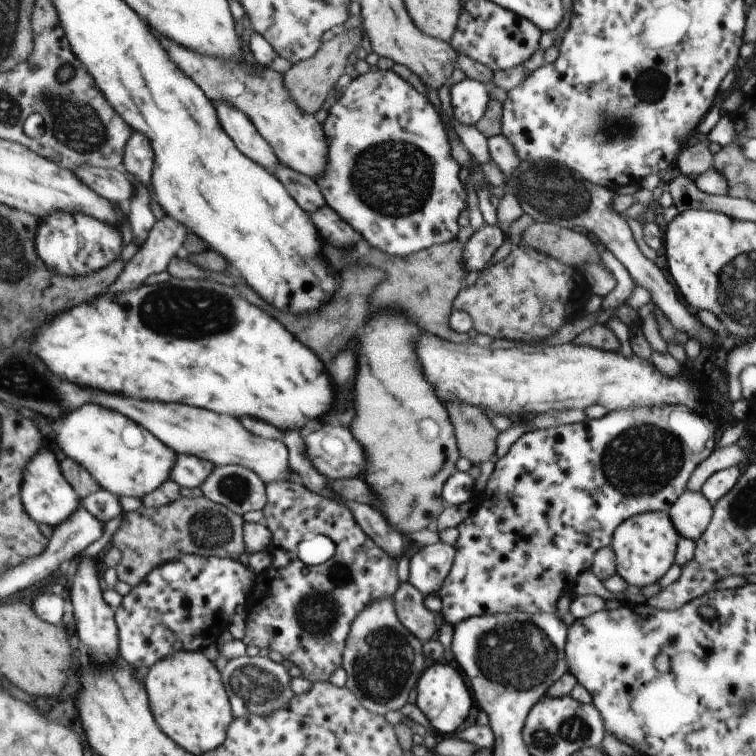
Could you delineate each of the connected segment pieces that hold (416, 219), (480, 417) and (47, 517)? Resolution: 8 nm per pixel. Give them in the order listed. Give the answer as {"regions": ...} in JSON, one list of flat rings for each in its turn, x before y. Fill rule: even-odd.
{"regions":[[[391,69,370,70,363,74,354,74,352,79,347,84,342,93,335,97,334,104,329,107,325,120,321,122,324,129,325,144,328,150,328,162,325,170,319,174,317,184,321,187,326,205,344,220,362,237,363,243,376,248,379,252,387,253,388,255,398,255,399,257,407,257,410,254,419,252,428,248,428,246,441,244,441,242,449,242,455,238,455,234,459,232,457,226,457,216,463,208,463,188,457,180,457,172,459,172,459,164,451,158,449,154,449,146,447,146,447,138,445,138,445,130,441,126,441,120,435,112,435,108,429,104,429,100,417,92,411,84,403,78,399,78,397,74,393,74]],[[449,406,449,422,453,422,453,434,457,438,457,450,460,450,461,458,466,458,471,465,479,465,489,460,495,452,495,438,500,433,477,406]],[[41,450,29,460,29,464,25,466,24,486,21,492,29,516,38,524,48,524,53,530,71,518,79,510,79,506,82,506,81,496,65,478,60,462,49,450]]]}

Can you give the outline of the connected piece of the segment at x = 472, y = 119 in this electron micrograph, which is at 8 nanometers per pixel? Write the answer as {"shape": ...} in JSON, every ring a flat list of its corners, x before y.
{"shape":[[463,78,449,88,453,118,465,125,473,125,484,116,489,95,488,85,473,78]]}

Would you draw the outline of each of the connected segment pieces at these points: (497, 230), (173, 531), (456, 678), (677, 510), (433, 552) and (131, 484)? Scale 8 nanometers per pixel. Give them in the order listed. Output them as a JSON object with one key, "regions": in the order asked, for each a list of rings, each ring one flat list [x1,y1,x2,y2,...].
{"regions":[[[484,224,471,234,464,244,465,272,477,272,485,269,485,264,491,260,493,252,499,248,505,239,505,233,500,224]],[[205,495,191,498,181,496,163,508,146,507,143,504,136,511,126,512,113,534,112,544,122,552,119,566,115,567,118,578,136,587,161,564,179,560,183,554,219,556,239,561,247,550,245,523,243,516,235,514,227,506,213,502]],[[440,662,431,663,429,668,421,674,420,681,417,682,417,695,415,698,415,705,427,718,428,724,431,726,432,731,436,730,438,734,453,734,469,716,471,710,471,694,467,692,467,686,461,678,461,674,451,666,451,664,441,664]],[[686,488,668,510,668,516,676,527,677,534,696,541,712,517,712,505,701,492,689,492]],[[441,541,423,546,408,558,407,582,422,595,435,594,455,563,456,550]],[[99,404,67,412,55,424,55,440,64,454,85,466,103,489,117,496,145,498,171,480,176,452,131,418]]]}

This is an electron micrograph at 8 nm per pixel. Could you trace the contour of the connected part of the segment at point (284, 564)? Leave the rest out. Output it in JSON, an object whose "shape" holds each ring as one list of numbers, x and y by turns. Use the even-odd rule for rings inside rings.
{"shape":[[271,482,266,485,266,490,269,504,265,506,262,512,264,514,264,523,271,529,273,536,273,542,271,544,271,549,269,550,269,554,272,557,272,563,271,567,266,571,269,574,269,578,267,578,267,582,269,582,267,586,269,594,260,595,255,591,247,603,244,611,244,615,246,616,246,635,244,636,243,642,245,645,258,646,261,650,267,648,267,650,281,654,283,659,289,660,289,662,292,662,293,665,301,670,303,677,312,680,314,683,327,681,328,678,332,676,332,673,343,665,344,646,347,644,348,634,351,632,352,622,355,620,357,614,359,614,361,610,365,610,365,606,371,604,371,602,377,600,377,598,392,598,393,593,399,588,400,583,395,572,397,560,391,558,388,554,385,554,385,551,381,550,381,547,378,547,372,539,365,536,364,531,357,526,352,511,347,510,343,504,337,504,334,500,323,498,321,494,315,494,315,492,309,490,309,488,301,482],[315,535,323,535,329,538,334,544,334,553,329,560,322,562,319,566,309,566,309,564,305,564,305,562,299,558,299,544,307,539,312,539]]}

